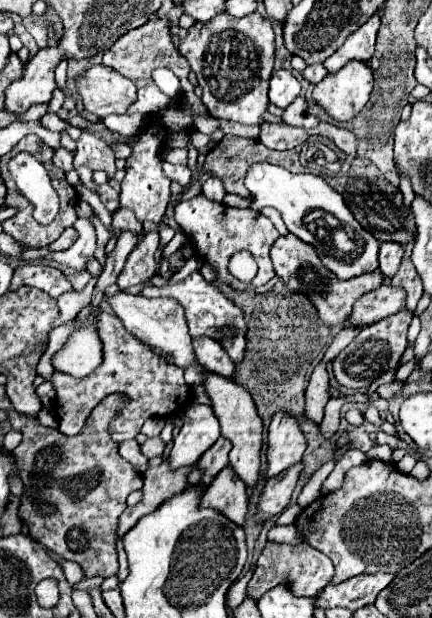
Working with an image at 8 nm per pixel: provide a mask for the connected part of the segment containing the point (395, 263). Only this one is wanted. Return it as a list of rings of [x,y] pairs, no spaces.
[[[384,242],[380,246],[380,270],[386,276],[394,276],[400,268],[400,262],[404,258],[404,248],[396,242]]]

